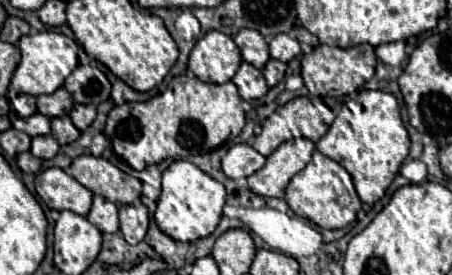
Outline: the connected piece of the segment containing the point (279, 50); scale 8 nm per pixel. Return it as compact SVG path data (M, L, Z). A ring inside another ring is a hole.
M278 33L276 37L272 37L270 41L270 57L288 63L290 59L300 55L300 43L296 39L292 39L286 33Z

